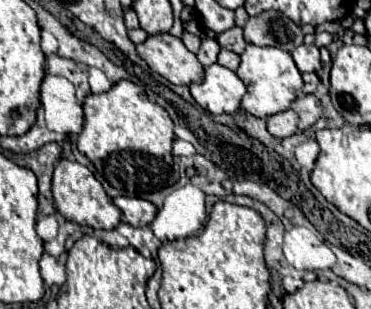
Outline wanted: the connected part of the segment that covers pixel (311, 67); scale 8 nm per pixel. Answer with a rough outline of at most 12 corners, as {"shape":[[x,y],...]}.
{"shape":[[314,44],[292,50],[300,72],[322,68],[320,50]]}

